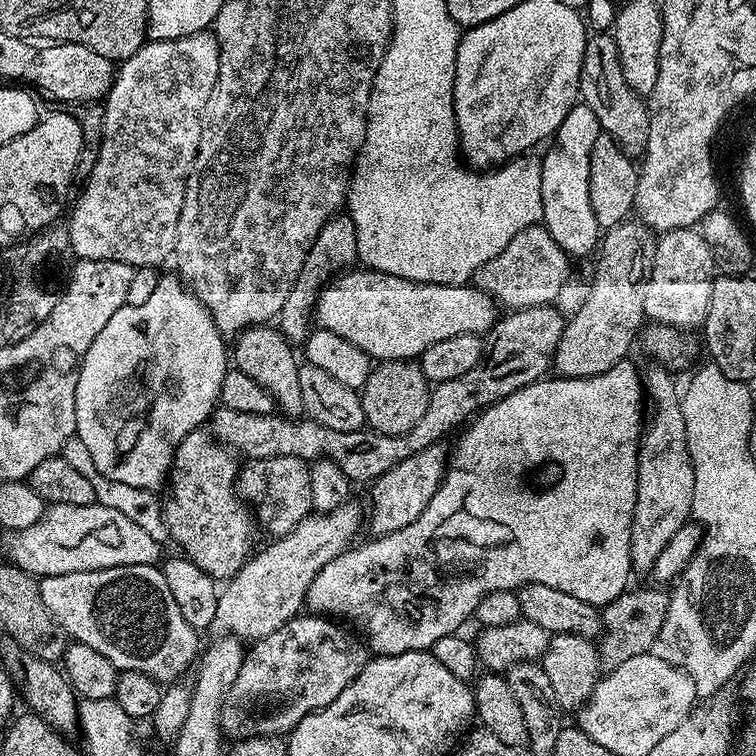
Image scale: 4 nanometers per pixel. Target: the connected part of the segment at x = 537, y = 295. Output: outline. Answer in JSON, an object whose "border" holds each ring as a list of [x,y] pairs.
{"border":[[[531,224],[510,238],[508,245],[497,256],[480,267],[478,284],[493,300],[503,307],[505,304],[508,310],[552,304],[568,280],[568,263],[569,255],[547,229],[540,224]]]}

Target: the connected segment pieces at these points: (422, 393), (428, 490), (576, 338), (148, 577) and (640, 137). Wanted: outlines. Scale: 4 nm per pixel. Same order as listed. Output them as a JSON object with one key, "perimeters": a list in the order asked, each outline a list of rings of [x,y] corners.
{"perimeters":[[[[381,360],[359,389],[365,425],[373,432],[401,436],[409,432],[426,414],[430,399],[430,381],[422,374],[419,363],[412,360]]],[[[443,443],[432,444],[426,450],[422,450],[418,454],[414,454],[410,458],[406,458],[406,462],[398,462],[398,466],[394,466],[390,470],[386,470],[386,474],[382,474],[371,485],[372,488],[372,533],[373,537],[385,536],[394,530],[402,530],[406,526],[410,526],[410,522],[414,522],[418,518],[418,514],[422,514],[422,510],[426,510],[426,506],[430,506],[430,498],[434,498],[434,494],[440,488],[441,481],[444,480],[444,470],[450,463],[449,449],[444,449]]],[[[629,218],[623,224],[616,224],[603,233],[598,244],[600,261],[596,264],[596,273],[592,276],[592,289],[580,308],[576,317],[569,319],[564,325],[562,338],[552,355],[552,368],[557,377],[565,380],[574,378],[590,378],[601,376],[616,364],[625,359],[624,356],[632,348],[632,339],[637,339],[638,331],[645,323],[644,307],[646,306],[646,282],[650,278],[650,270],[656,253],[657,233],[641,224],[639,219]]],[[[156,564],[46,576],[40,580],[40,593],[42,602],[46,602],[46,610],[50,610],[57,625],[69,637],[72,635],[71,639],[75,643],[90,646],[93,650],[98,650],[98,654],[106,654],[106,658],[110,658],[118,670],[141,672],[161,682],[176,682],[191,666],[192,659],[197,659],[197,629],[192,628],[186,618],[182,618],[182,610],[178,610],[178,602],[174,602],[174,594],[170,594],[164,573]]],[[[597,31],[588,37],[588,45],[584,51],[584,61],[580,71],[579,99],[598,118],[603,135],[617,140],[620,143],[620,149],[627,156],[643,157],[644,147],[648,141],[650,109],[645,97],[638,96],[634,90],[630,90],[626,82],[626,74],[622,74],[622,62],[618,58],[615,35],[607,31]]]]}

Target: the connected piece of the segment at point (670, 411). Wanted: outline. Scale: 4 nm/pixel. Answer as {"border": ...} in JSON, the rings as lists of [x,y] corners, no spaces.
{"border":[[[652,366],[648,376],[646,372],[646,388],[657,400],[656,413],[652,416],[652,421],[647,421],[642,432],[642,443],[640,445],[640,457],[638,458],[638,478],[636,479],[636,505],[634,506],[634,518],[632,519],[632,529],[630,530],[630,558],[632,567],[637,573],[651,573],[654,562],[658,562],[658,554],[666,547],[666,542],[682,530],[684,524],[689,523],[693,515],[692,503],[694,502],[694,466],[690,462],[688,453],[688,443],[686,442],[686,426],[684,425],[684,415],[680,409],[680,400],[672,391],[676,384],[673,373],[668,369],[659,366]]]}

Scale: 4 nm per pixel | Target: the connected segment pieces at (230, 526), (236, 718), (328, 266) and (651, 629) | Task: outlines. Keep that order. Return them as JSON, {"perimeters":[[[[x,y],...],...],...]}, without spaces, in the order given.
{"perimeters":[[[[197,430],[185,438],[185,440],[176,447],[176,457],[172,460],[172,470],[170,479],[167,481],[166,489],[168,488],[168,497],[165,495],[162,500],[162,507],[164,509],[164,525],[168,527],[168,535],[174,541],[181,553],[192,560],[202,570],[211,572],[213,577],[221,578],[220,576],[227,577],[229,574],[234,574],[237,569],[244,565],[245,560],[253,555],[254,547],[252,548],[252,524],[250,519],[250,508],[247,503],[242,499],[238,491],[238,463],[236,464],[237,457],[234,455],[231,448],[220,443],[209,431]]],[[[301,614],[274,630],[272,634],[266,634],[261,640],[255,641],[247,649],[244,661],[242,662],[242,670],[238,670],[238,678],[228,692],[228,697],[224,699],[224,709],[220,715],[221,733],[225,737],[232,736],[231,739],[233,741],[249,740],[255,736],[283,737],[285,734],[291,732],[294,726],[298,726],[298,722],[302,722],[302,718],[306,718],[308,712],[316,712],[320,708],[327,706],[330,702],[334,702],[334,698],[338,698],[338,694],[342,694],[342,690],[346,690],[346,686],[350,686],[350,682],[354,682],[354,678],[358,678],[358,674],[364,669],[365,664],[370,659],[369,649],[359,639],[356,641],[346,629],[339,628],[339,626],[344,627],[320,614]]],[[[332,215],[318,232],[313,245],[310,246],[305,256],[305,264],[298,271],[297,281],[294,282],[293,289],[290,290],[290,294],[286,297],[285,305],[280,310],[278,329],[281,336],[289,344],[300,346],[308,339],[310,321],[313,319],[316,299],[319,298],[321,289],[337,274],[343,273],[349,266],[355,265],[357,260],[356,227],[351,215]]],[[[625,590],[618,598],[614,598],[608,604],[603,605],[600,613],[600,622],[602,625],[602,635],[598,640],[598,653],[600,655],[600,663],[605,669],[611,670],[622,666],[622,662],[628,661],[630,658],[638,658],[638,654],[646,654],[652,652],[656,647],[656,639],[662,630],[662,622],[666,618],[666,610],[668,609],[669,593],[664,590],[656,590],[660,592],[632,592],[633,590]]]]}

